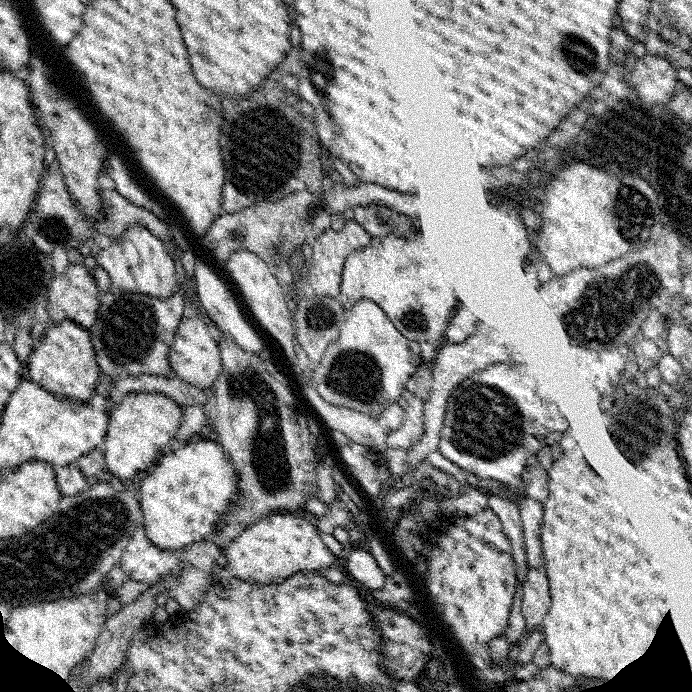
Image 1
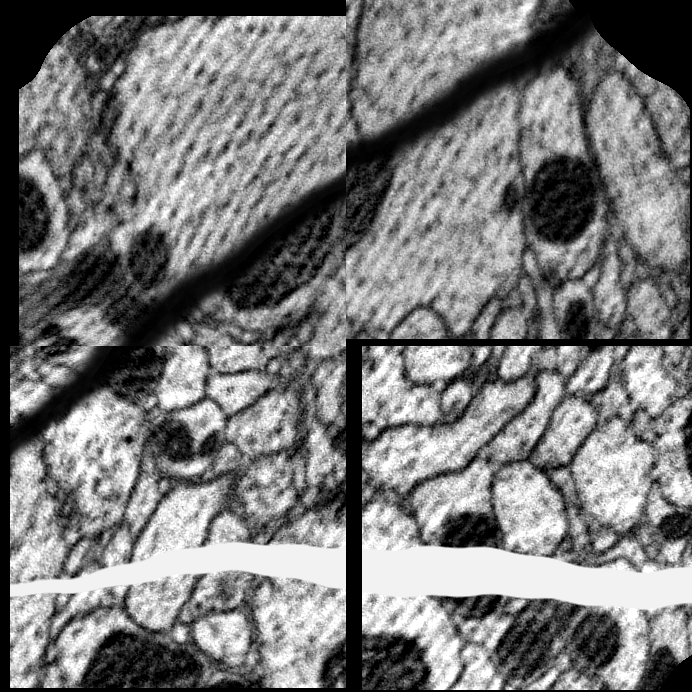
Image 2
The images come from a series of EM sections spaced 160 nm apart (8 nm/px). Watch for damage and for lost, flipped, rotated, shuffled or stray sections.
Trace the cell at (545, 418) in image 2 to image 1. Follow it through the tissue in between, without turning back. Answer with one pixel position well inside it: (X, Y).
(194, 355)

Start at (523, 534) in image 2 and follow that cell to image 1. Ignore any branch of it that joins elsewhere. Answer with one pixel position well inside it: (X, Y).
(34, 425)

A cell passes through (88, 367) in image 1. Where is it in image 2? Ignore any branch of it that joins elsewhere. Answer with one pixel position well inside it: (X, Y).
(611, 472)

